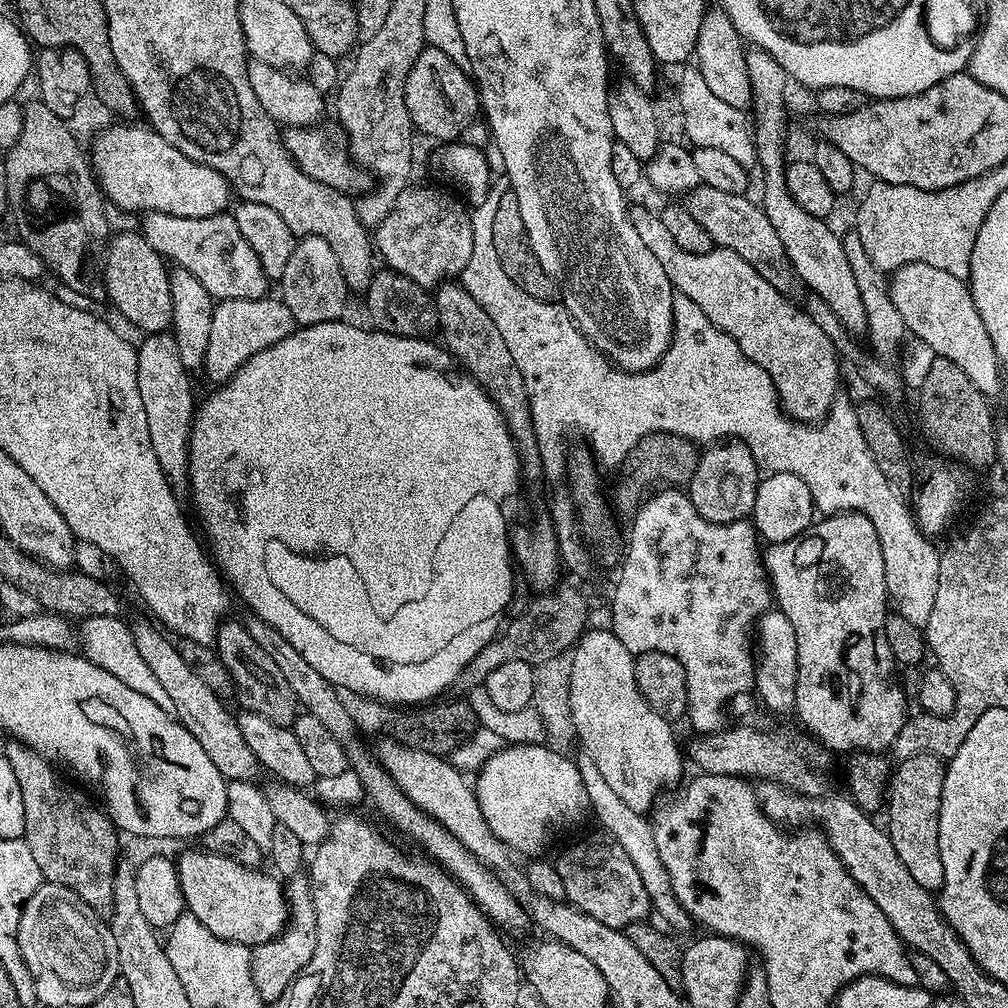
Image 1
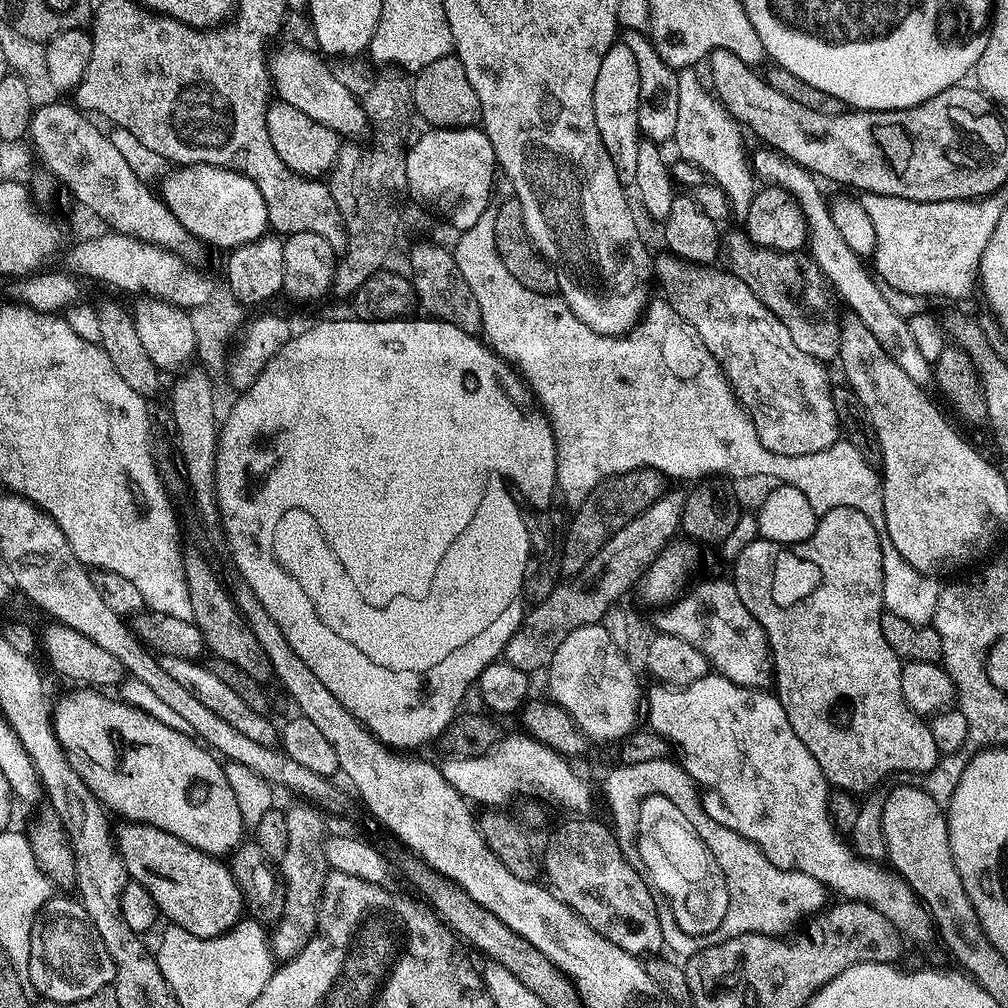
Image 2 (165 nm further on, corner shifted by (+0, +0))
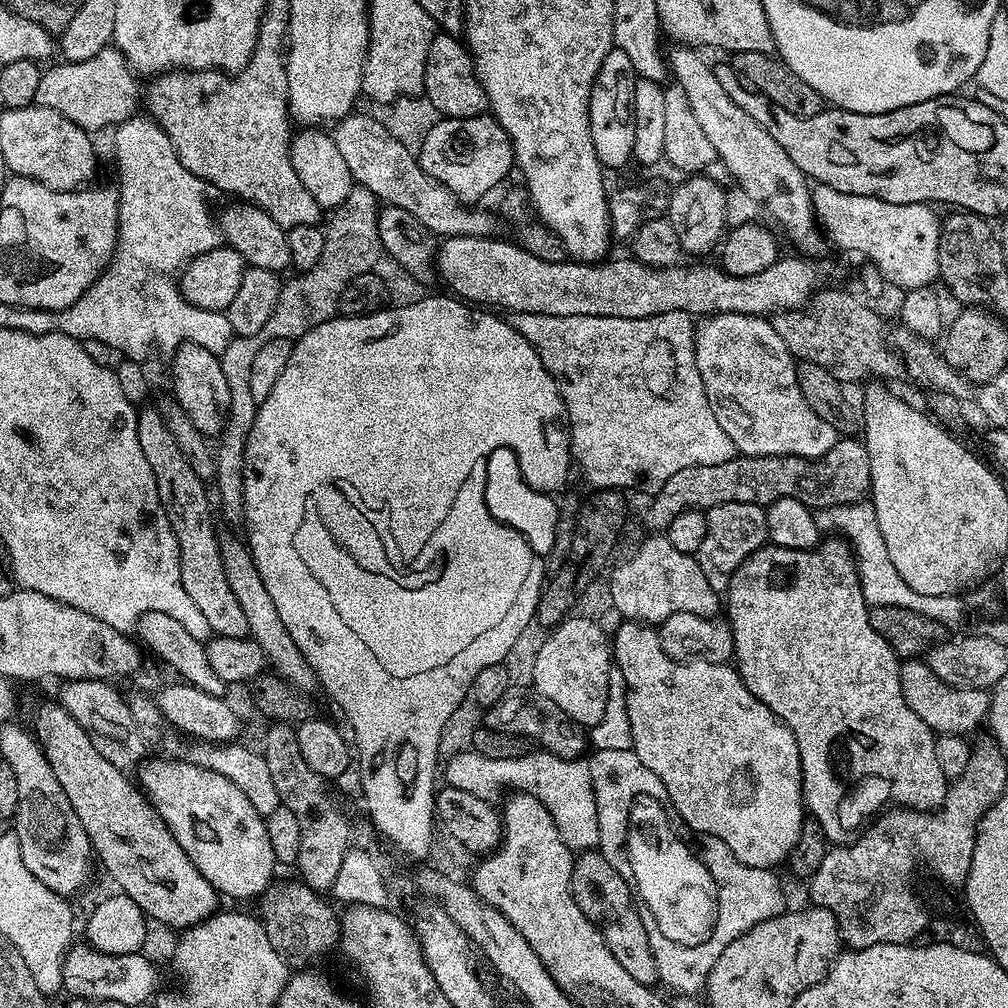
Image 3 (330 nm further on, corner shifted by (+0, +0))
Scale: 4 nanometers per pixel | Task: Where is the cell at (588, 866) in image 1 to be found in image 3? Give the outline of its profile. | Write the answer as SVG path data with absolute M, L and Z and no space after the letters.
M593 850L581 853L575 859L571 886L575 904L602 933L611 953L621 963L626 974L639 984L653 987L659 981L659 976L649 944L650 932L634 910L634 894L627 879L614 870L612 862L605 859L599 851Z

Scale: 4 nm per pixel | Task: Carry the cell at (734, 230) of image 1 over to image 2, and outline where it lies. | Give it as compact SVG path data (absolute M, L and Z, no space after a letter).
M737 230L732 237L727 237L728 264L732 275L736 276L766 306L786 330L790 330L790 338L794 338L794 346L802 350L802 354L810 354L821 362L835 361L840 354L840 330L842 317L836 309L838 305L834 289L822 270L814 263L811 256L803 251L773 252L755 247L743 231Z

